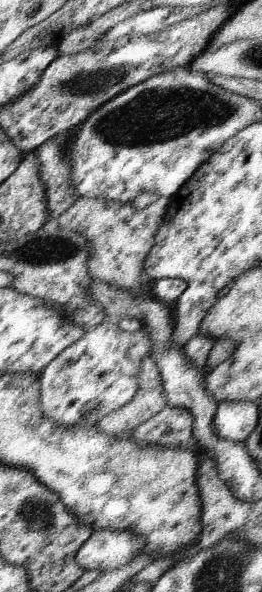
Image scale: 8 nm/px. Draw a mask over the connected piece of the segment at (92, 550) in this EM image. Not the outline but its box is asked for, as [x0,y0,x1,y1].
[74,528,145,572]

